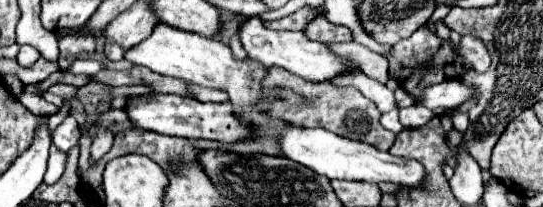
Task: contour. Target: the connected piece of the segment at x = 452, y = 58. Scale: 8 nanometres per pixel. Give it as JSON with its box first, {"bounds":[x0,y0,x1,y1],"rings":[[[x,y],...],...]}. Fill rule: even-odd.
{"bounds":[387,25,491,101],"rings":[[[423,25],[411,37],[393,45],[387,55],[387,61],[391,79],[395,79],[411,97],[419,101],[423,97],[423,91],[435,83],[443,83],[447,79],[461,79],[471,69],[487,71],[487,67],[491,65],[491,55],[475,33],[463,35],[461,43],[453,45],[449,39],[441,39],[431,27]]]}

